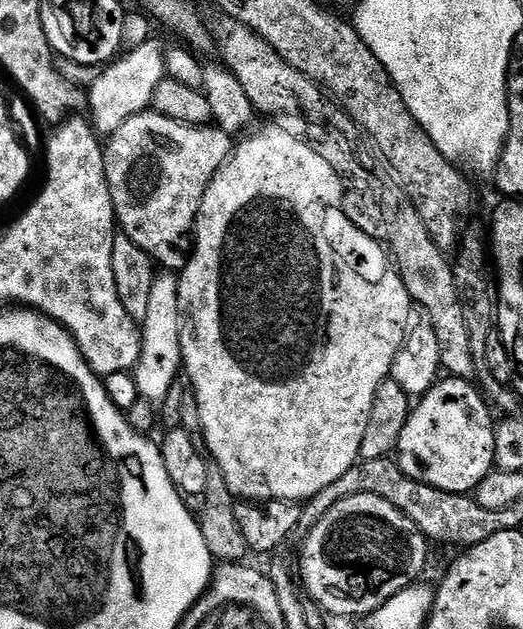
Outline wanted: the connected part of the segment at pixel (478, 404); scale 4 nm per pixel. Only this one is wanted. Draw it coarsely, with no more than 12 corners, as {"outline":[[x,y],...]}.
{"outline":[[470,380],[433,384],[399,443],[418,484],[467,495],[495,464],[495,420]]}

